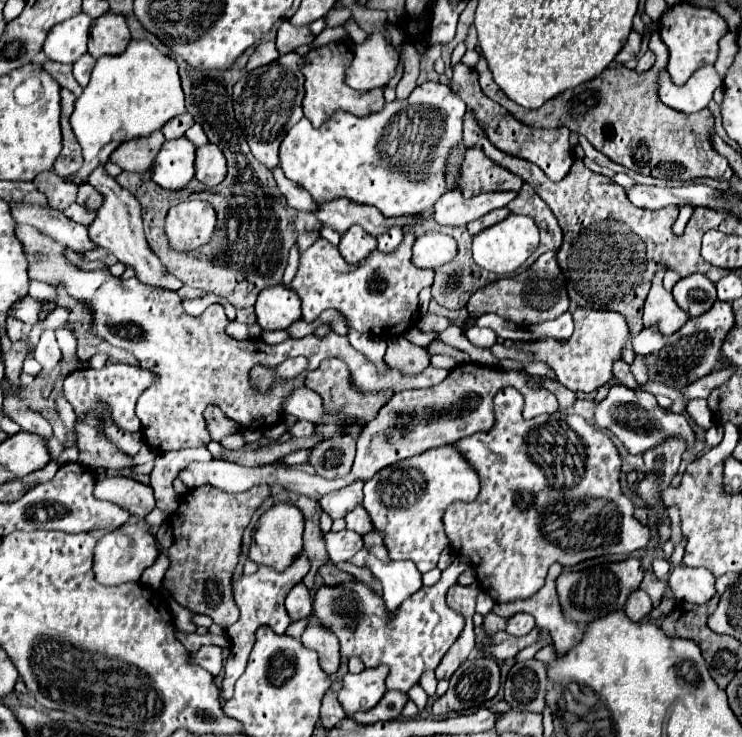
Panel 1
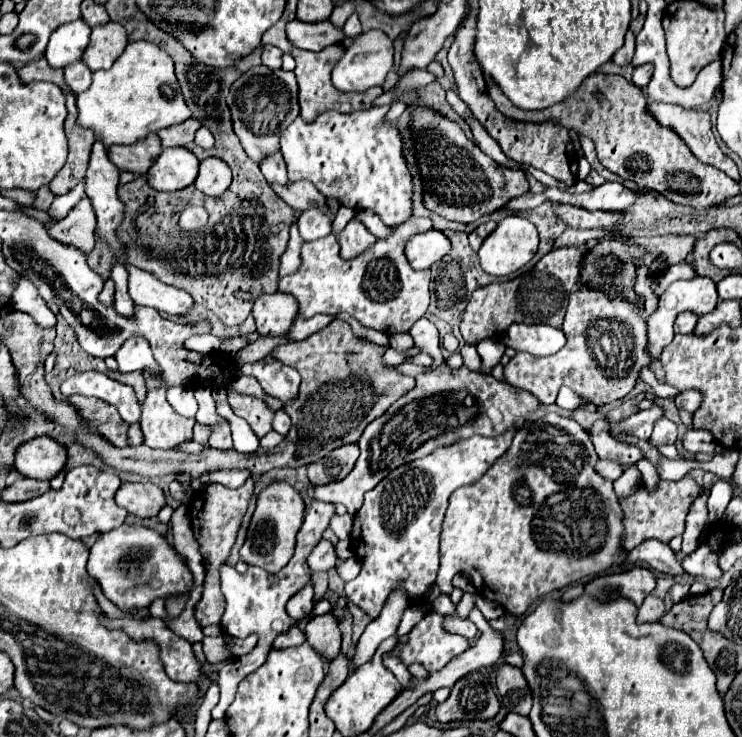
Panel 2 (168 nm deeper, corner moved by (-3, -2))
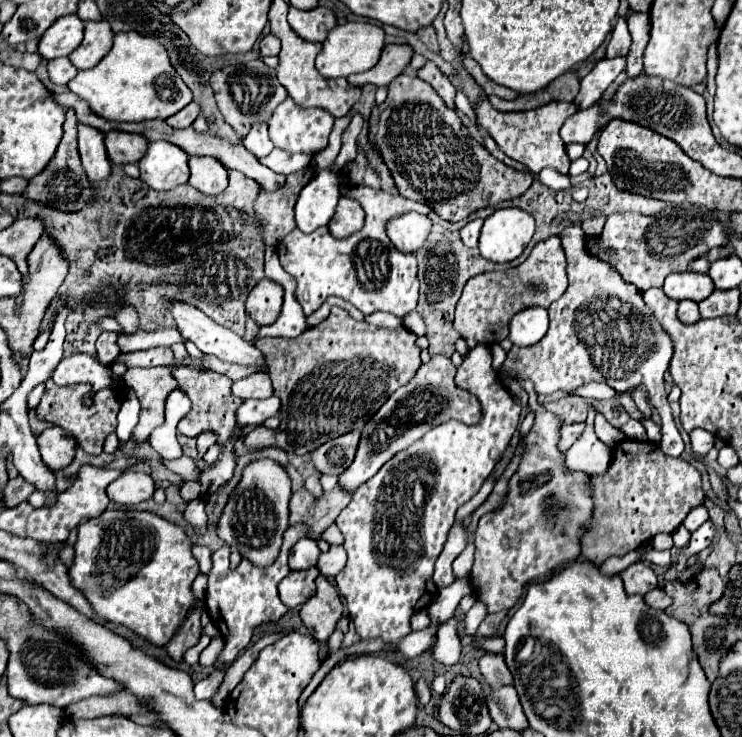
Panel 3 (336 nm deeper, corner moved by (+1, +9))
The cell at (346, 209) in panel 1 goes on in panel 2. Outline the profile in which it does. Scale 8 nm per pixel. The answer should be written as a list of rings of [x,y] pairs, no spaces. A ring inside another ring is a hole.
[[[296,181],[296,183],[270,183],[270,187],[276,191],[276,195],[290,205],[296,211],[306,211],[308,207],[324,207],[324,195],[316,191],[316,187],[308,181]]]

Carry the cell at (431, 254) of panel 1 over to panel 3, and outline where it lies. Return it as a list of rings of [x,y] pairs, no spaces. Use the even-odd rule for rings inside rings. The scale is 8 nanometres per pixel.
[[[408,212],[408,214],[392,218],[388,222],[386,230],[388,230],[392,244],[400,252],[414,254],[416,248],[424,246],[424,240],[428,238],[428,234],[432,230],[432,220],[418,212]]]

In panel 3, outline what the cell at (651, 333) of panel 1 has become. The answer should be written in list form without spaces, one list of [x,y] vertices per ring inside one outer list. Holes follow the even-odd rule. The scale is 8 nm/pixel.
[[[676,272],[670,274],[662,286],[664,294],[672,300],[694,300],[694,302],[702,302],[704,298],[710,296],[710,292],[714,290],[712,278],[708,274],[700,274],[700,272]]]

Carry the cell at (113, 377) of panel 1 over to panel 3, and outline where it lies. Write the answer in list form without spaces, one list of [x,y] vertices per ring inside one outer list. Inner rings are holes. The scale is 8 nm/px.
[[[74,354],[70,358],[64,358],[54,374],[52,380],[58,386],[68,386],[68,384],[92,384],[94,390],[100,388],[122,388],[124,386],[124,378],[114,374],[112,368],[102,366],[100,362],[96,362],[92,356],[88,354]]]

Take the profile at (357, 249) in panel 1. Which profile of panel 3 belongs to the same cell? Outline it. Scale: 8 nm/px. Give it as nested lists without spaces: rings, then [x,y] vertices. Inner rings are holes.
[[[342,196],[340,202],[338,202],[338,208],[336,208],[336,214],[328,224],[330,234],[334,238],[342,240],[342,238],[348,238],[348,236],[356,234],[362,226],[364,226],[362,206],[356,200],[352,200],[348,196]]]

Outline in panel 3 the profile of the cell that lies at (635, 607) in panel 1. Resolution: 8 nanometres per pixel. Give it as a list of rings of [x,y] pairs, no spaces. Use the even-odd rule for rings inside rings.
[[[654,588],[652,592],[648,592],[646,596],[644,596],[644,602],[650,606],[650,608],[656,608],[656,610],[664,610],[664,608],[668,608],[670,604],[672,604],[672,598],[664,592],[664,590],[658,590],[658,588]]]

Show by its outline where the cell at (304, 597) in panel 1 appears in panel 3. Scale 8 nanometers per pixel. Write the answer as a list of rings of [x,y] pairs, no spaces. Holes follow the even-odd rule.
[[[308,568],[308,570],[290,572],[290,576],[284,578],[284,580],[278,584],[280,600],[282,600],[288,608],[302,606],[306,600],[312,598],[314,580],[316,580],[318,576],[320,576],[320,570],[318,570],[318,568]]]

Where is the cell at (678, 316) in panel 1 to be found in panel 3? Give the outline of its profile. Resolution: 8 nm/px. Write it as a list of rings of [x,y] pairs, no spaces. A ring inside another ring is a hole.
[[[682,300],[678,304],[678,320],[684,322],[684,324],[694,324],[700,320],[700,314],[698,314],[698,304],[692,302],[692,300]]]

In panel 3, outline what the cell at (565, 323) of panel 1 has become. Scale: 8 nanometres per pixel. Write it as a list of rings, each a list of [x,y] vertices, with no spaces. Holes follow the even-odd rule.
[[[540,306],[526,308],[524,312],[518,312],[510,320],[510,334],[508,340],[512,340],[516,346],[532,346],[540,342],[548,332],[548,312]]]

